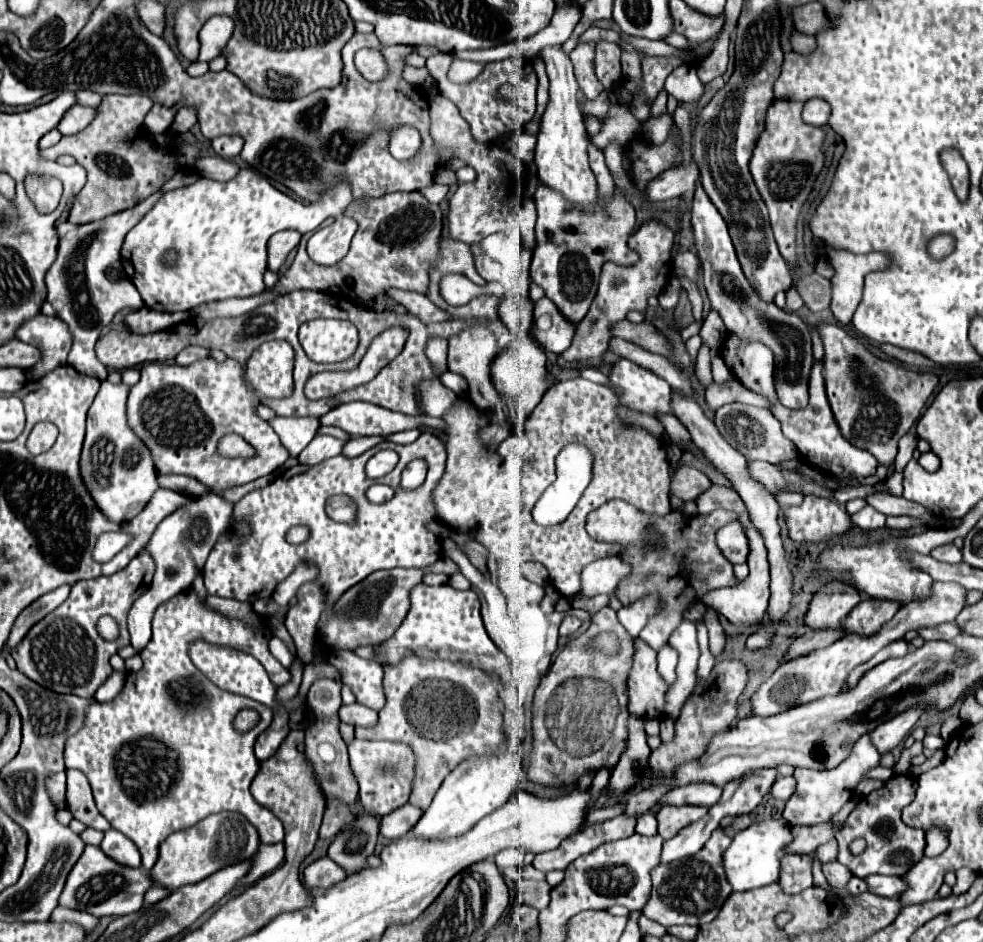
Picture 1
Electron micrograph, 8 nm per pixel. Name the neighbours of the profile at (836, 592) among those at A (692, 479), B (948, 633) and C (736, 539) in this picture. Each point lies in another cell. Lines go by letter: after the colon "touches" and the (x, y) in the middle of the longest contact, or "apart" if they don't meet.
A: apart
B: apart
C: apart

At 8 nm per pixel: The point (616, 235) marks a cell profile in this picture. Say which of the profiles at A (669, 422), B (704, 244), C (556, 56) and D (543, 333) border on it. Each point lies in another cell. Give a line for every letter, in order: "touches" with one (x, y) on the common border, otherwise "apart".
A: apart
B: apart
C: touches (556, 191)
D: touches (559, 310)

